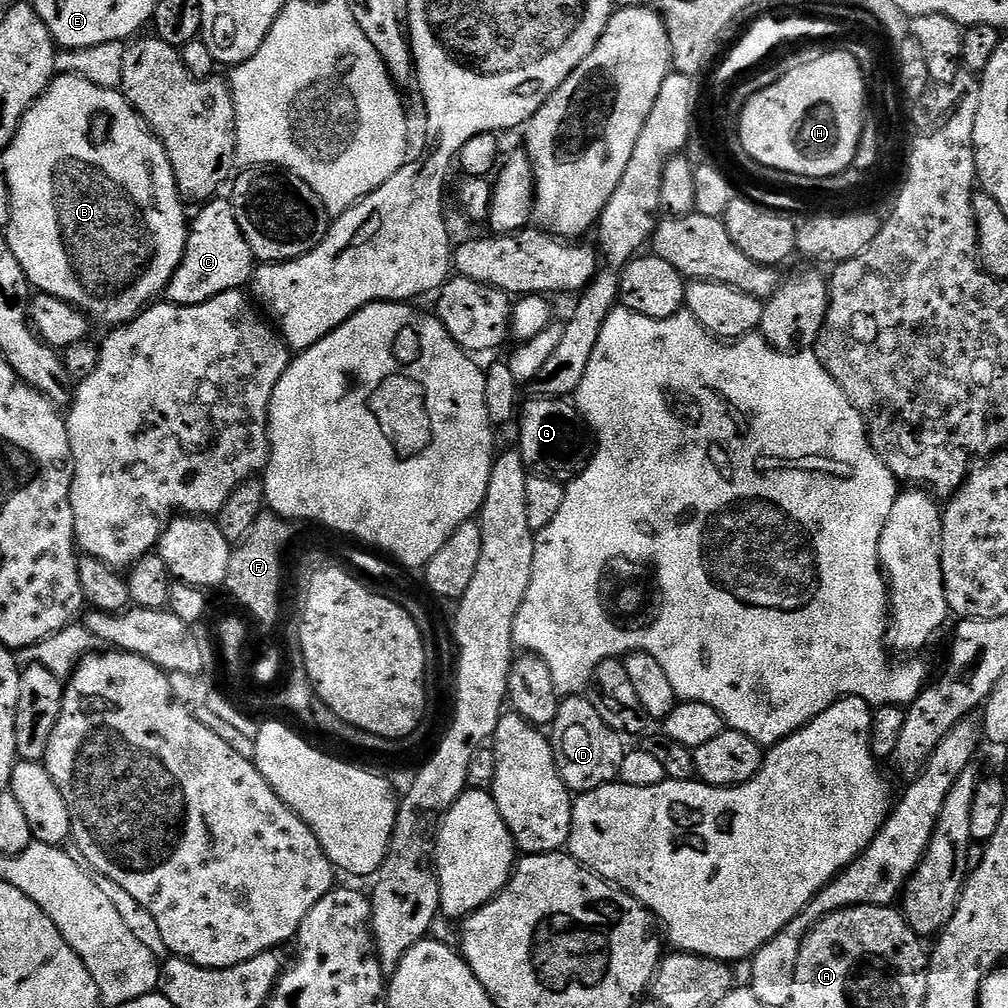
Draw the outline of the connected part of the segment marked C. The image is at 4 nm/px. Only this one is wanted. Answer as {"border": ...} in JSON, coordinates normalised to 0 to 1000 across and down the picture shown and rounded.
{"border":[[[211,196],[197,207],[194,215],[189,215],[187,227],[187,243],[183,249],[183,258],[177,264],[171,279],[165,287],[165,298],[169,302],[180,302],[181,304],[192,304],[204,300],[221,290],[232,290],[241,287],[249,279],[255,265],[256,259],[248,248],[248,240],[240,232],[240,224],[232,216],[232,204],[229,197]]]}

